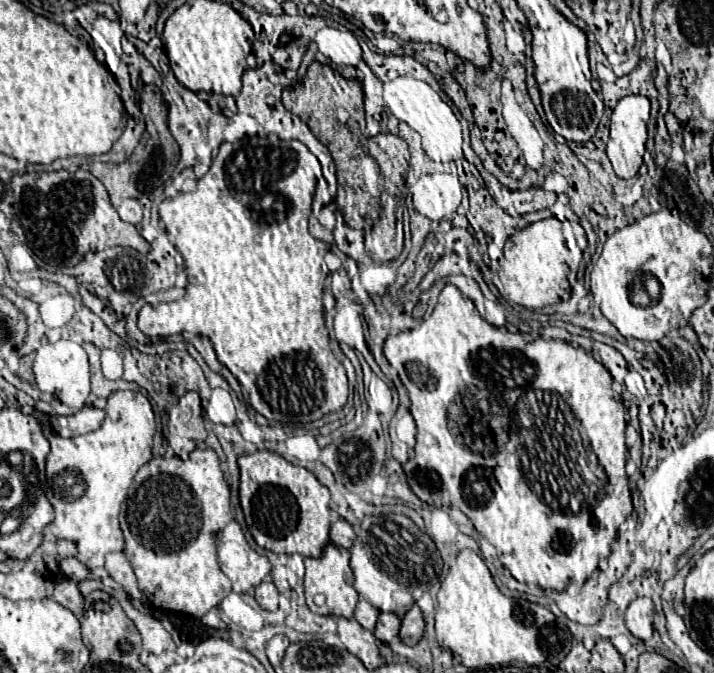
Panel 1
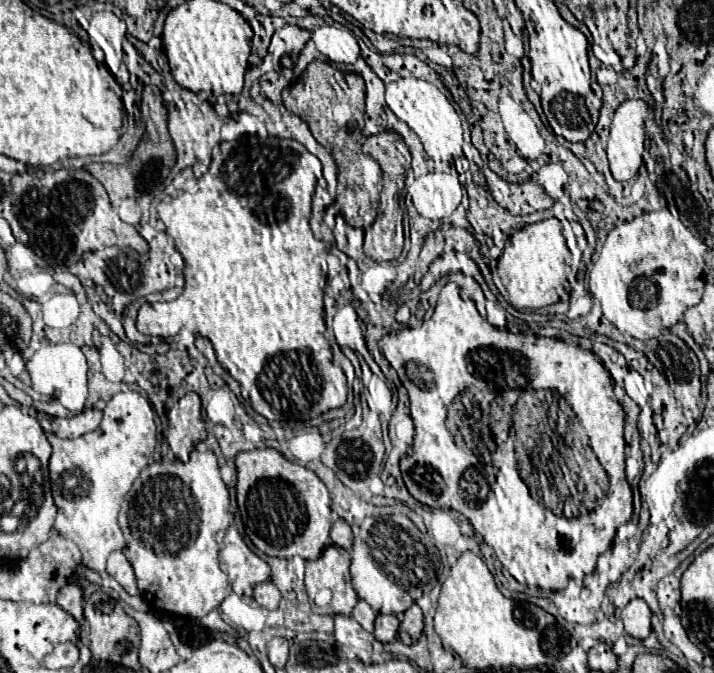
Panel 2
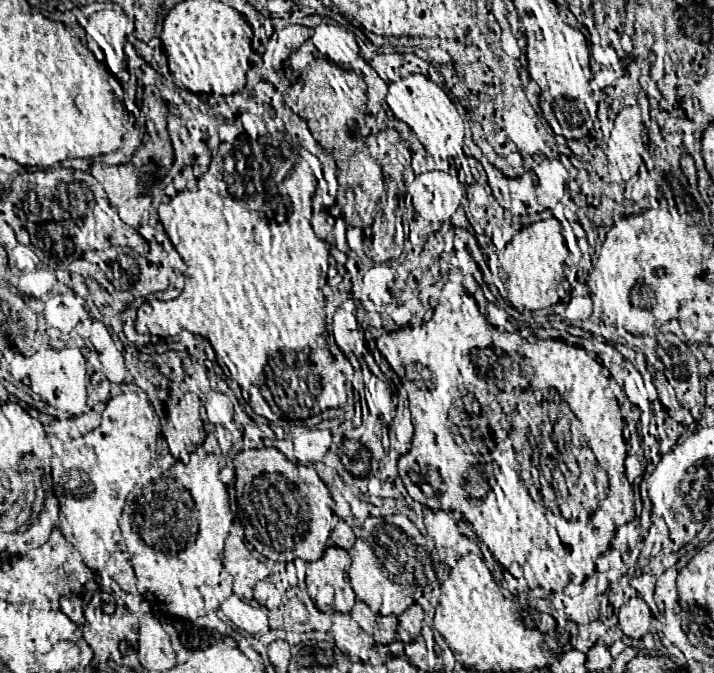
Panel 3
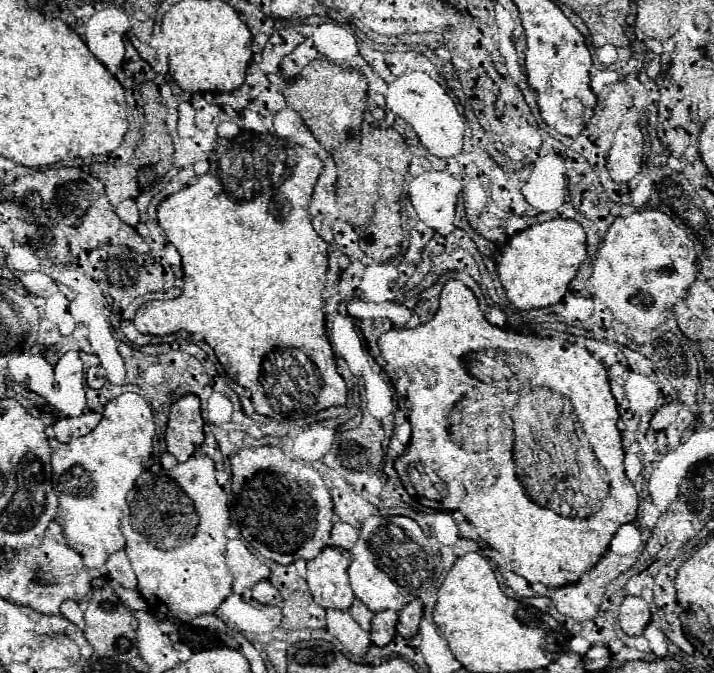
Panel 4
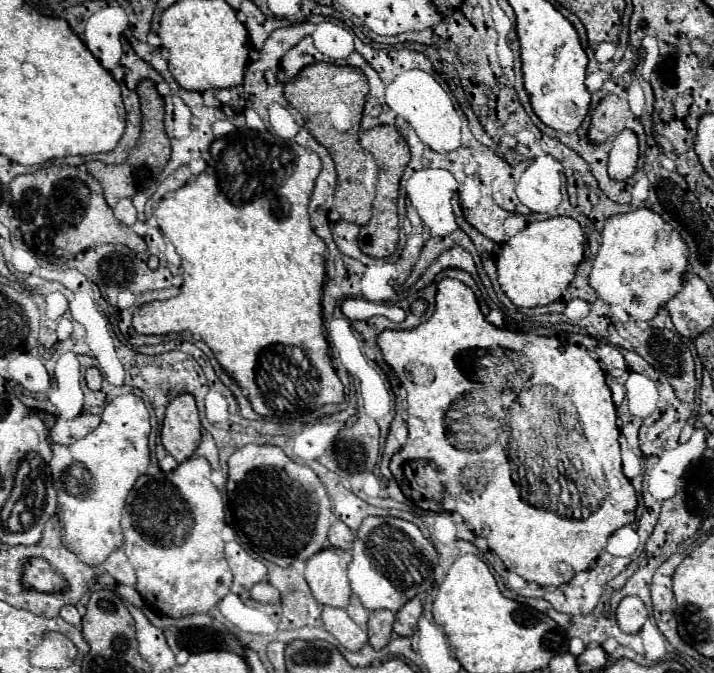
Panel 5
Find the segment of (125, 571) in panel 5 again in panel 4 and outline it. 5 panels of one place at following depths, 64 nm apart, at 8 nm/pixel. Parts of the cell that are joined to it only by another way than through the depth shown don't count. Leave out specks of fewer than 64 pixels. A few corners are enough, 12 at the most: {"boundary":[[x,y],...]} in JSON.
{"boundary":[[124,550],[110,554],[104,570],[118,584],[136,588]]}

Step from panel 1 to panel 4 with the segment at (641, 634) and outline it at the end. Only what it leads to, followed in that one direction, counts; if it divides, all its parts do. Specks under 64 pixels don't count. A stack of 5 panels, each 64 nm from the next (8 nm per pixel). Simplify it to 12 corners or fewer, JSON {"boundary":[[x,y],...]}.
{"boundary":[[626,596],[616,620],[624,634],[642,634],[648,606],[640,596]]}

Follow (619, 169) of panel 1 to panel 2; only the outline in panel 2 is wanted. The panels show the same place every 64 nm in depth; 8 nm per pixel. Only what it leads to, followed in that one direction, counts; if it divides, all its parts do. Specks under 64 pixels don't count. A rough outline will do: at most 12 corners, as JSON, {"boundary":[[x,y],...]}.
{"boundary":[[646,104],[618,106],[608,140],[614,180],[642,166]]}

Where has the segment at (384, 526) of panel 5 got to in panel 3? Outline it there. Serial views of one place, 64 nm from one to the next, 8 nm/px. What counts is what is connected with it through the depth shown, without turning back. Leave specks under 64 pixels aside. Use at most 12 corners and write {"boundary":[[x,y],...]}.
{"boundary":[[406,514],[368,518],[356,598],[400,616],[438,580],[434,540]]}

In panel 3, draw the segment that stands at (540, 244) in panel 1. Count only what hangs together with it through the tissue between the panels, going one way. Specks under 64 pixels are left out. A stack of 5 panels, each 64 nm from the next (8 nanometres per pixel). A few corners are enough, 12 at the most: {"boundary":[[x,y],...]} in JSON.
{"boundary":[[576,222],[522,228],[498,270],[518,311],[562,300],[565,264],[589,253]]}

